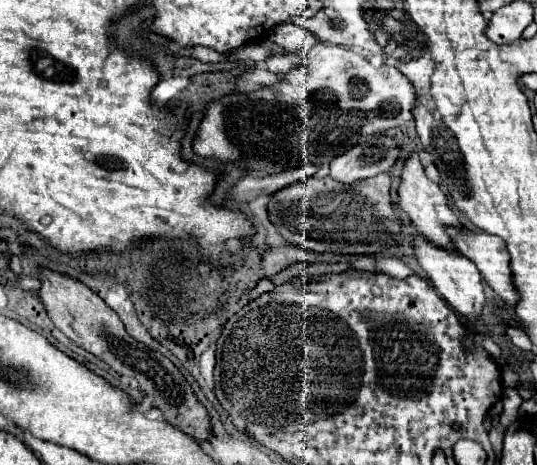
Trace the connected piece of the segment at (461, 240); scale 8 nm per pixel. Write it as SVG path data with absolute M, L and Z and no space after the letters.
M448 230L456 248L470 258L486 284L504 300L508 308L514 308L514 302L518 302L518 294L514 294L514 282L510 274L510 254L506 250L506 244L498 236L490 236L486 232L474 232L474 230Z

